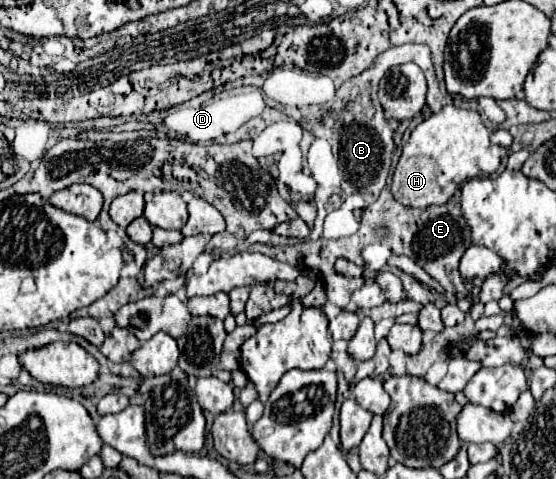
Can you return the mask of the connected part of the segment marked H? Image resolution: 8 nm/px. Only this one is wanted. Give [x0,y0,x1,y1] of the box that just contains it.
[393,105,501,209]

